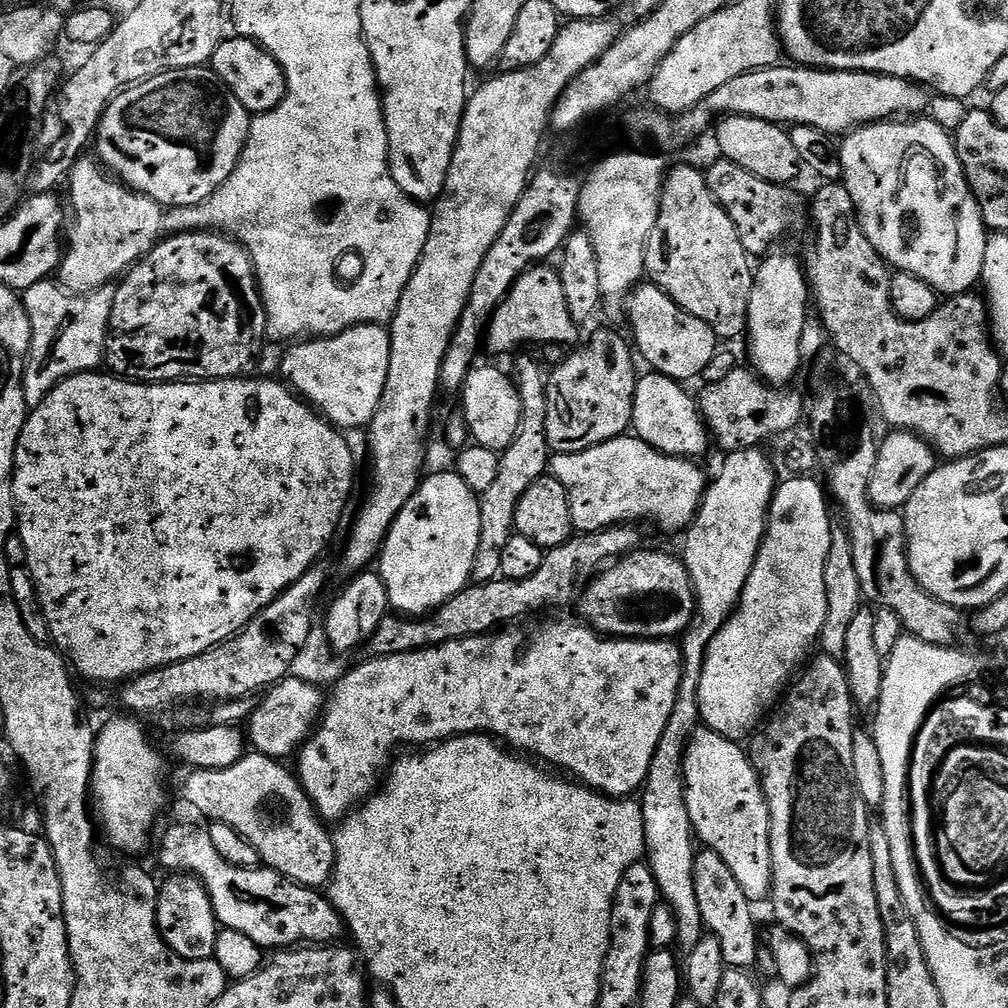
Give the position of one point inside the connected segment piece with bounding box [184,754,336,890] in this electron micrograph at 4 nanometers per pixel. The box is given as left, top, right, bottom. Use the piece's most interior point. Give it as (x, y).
(263, 800)

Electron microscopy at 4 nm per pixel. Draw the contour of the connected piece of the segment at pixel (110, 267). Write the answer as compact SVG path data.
M88 159L77 160L70 173L72 189L67 200L70 223L66 228L66 247L58 269L59 283L67 291L77 294L95 292L123 277L137 260L156 247L165 231L166 212L161 204L140 192L133 192L95 159Z

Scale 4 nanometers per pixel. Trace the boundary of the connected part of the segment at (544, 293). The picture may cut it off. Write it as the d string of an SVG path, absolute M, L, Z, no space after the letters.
M547 263L538 264L535 268L526 269L516 279L506 298L496 307L492 321L488 323L487 347L492 347L496 352L512 352L523 344L572 346L581 339L582 328L570 314L560 273L555 267L548 267L552 266Z

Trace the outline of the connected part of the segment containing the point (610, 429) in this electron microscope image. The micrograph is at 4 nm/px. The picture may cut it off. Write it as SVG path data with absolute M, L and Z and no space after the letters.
M608 328L598 329L586 340L572 350L577 352L565 355L548 381L546 438L549 449L556 454L574 454L625 435L632 423L632 407L638 394L633 345Z

